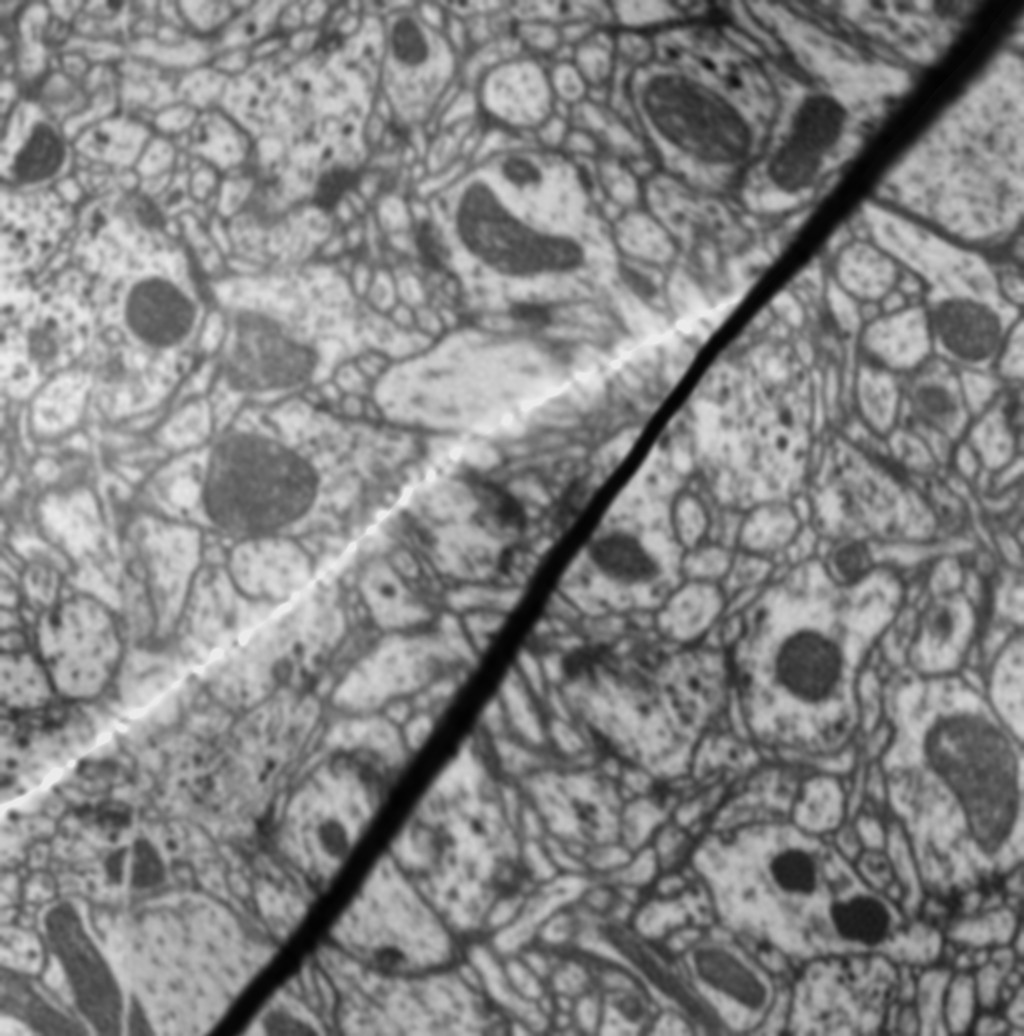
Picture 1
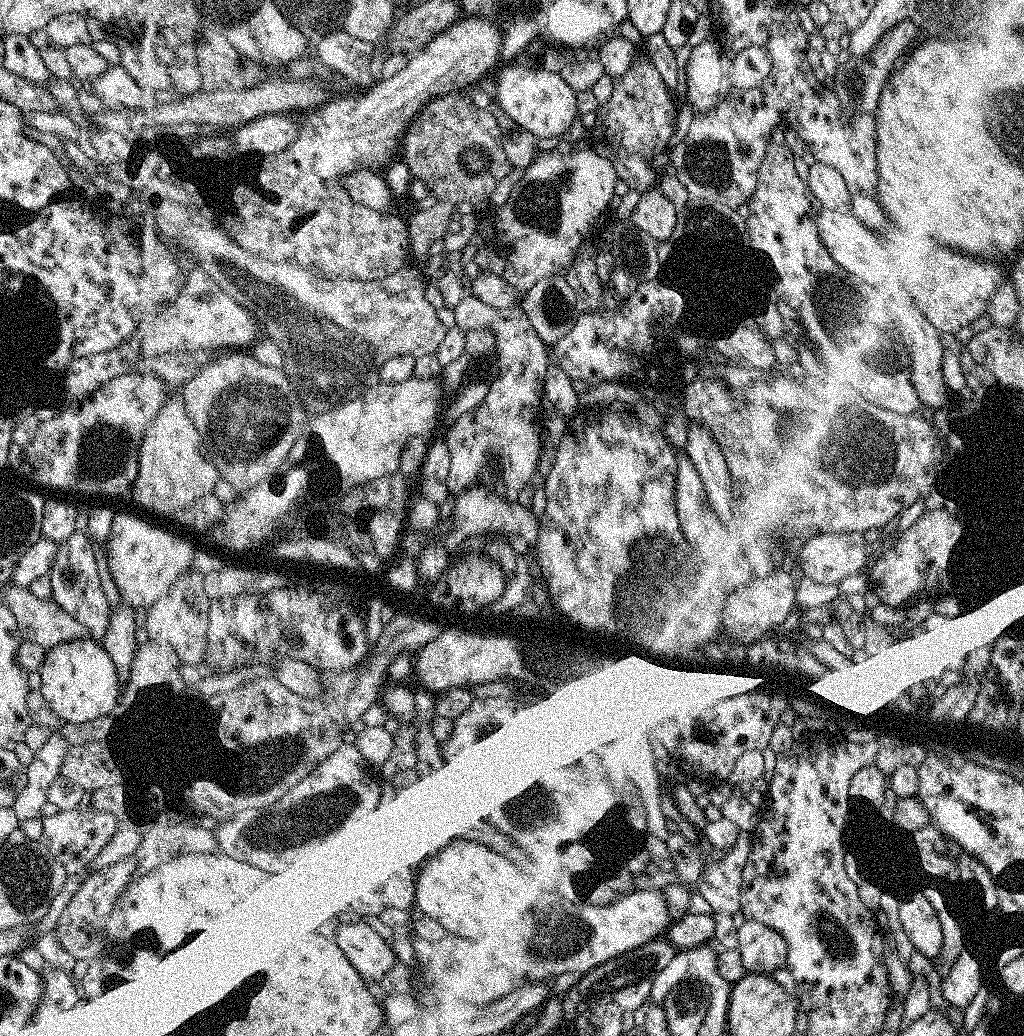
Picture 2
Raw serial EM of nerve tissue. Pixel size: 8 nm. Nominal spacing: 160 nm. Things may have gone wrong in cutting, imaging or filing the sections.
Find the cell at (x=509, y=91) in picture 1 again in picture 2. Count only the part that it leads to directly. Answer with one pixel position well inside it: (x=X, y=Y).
(x=540, y=100)

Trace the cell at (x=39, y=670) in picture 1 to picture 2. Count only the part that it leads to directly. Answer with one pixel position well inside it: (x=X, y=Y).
(x=80, y=683)

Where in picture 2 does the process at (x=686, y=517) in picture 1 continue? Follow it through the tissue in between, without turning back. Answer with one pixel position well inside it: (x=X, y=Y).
(x=699, y=523)

